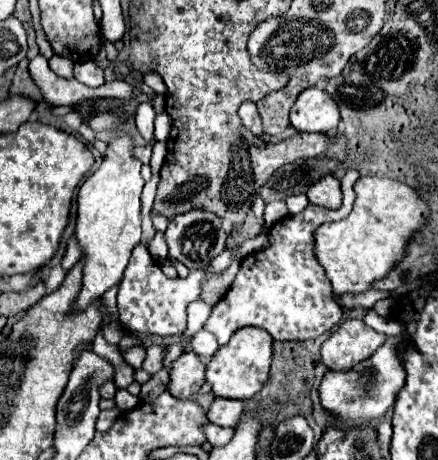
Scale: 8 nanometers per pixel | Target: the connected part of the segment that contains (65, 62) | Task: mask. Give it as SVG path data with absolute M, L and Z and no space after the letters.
M52 56L52 58L48 60L48 64L50 64L50 68L52 68L56 74L60 74L62 78L72 78L72 66L74 66L74 62L72 62L70 58Z

